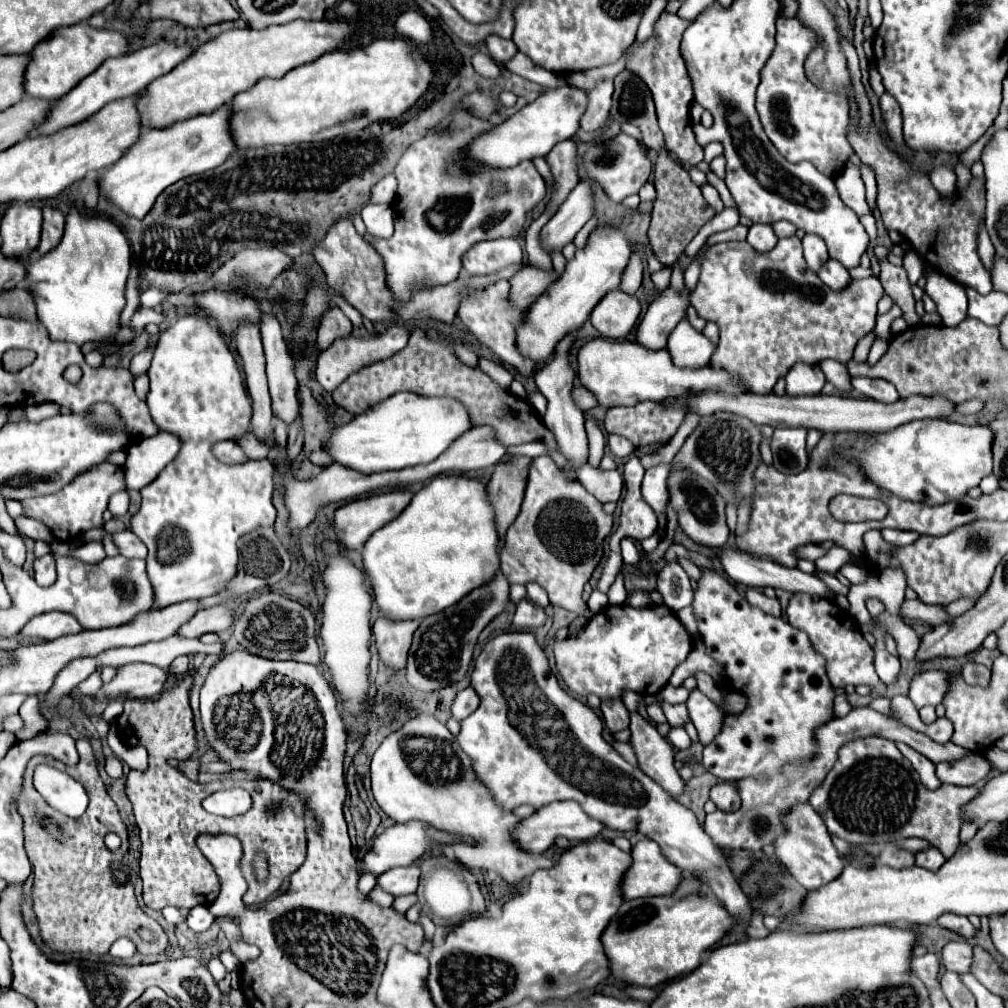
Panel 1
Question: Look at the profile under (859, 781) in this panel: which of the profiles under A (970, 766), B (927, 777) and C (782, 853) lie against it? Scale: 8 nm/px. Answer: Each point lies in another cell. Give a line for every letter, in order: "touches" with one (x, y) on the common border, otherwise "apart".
A: touches (958, 785)
B: touches (914, 768)
C: touches (820, 817)

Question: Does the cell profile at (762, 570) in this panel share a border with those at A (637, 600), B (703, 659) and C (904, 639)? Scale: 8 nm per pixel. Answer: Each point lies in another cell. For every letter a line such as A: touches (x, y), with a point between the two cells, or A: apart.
A: apart
B: apart
C: apart

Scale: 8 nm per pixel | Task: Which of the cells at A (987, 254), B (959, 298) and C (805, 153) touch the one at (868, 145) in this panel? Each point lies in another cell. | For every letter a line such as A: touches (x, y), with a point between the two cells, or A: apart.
A: touches (977, 249)
B: touches (949, 277)
C: touches (847, 139)

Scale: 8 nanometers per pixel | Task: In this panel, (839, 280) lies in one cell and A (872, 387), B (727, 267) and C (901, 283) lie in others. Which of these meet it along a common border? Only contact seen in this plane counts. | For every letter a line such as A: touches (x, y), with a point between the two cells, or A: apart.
A: apart
B: touches (831, 289)
C: apart

